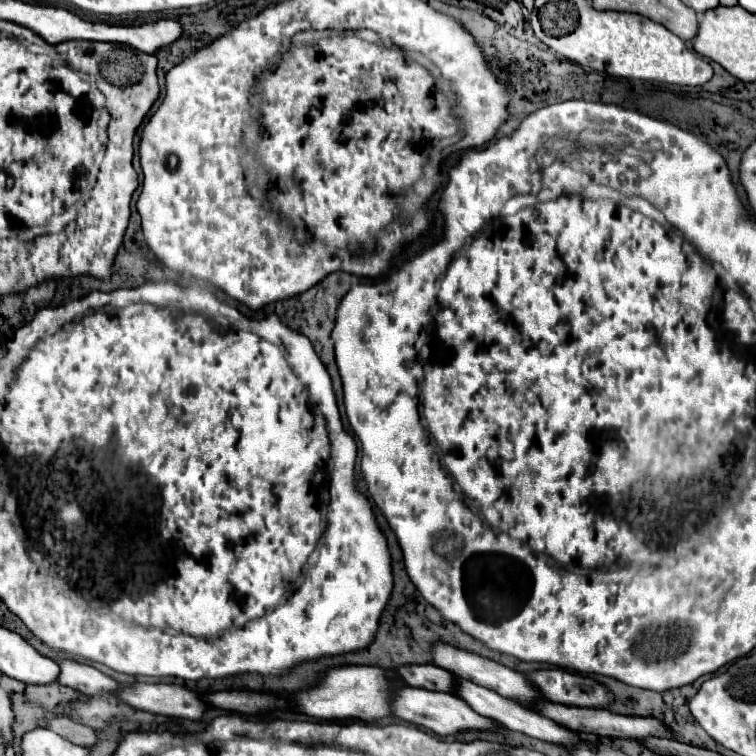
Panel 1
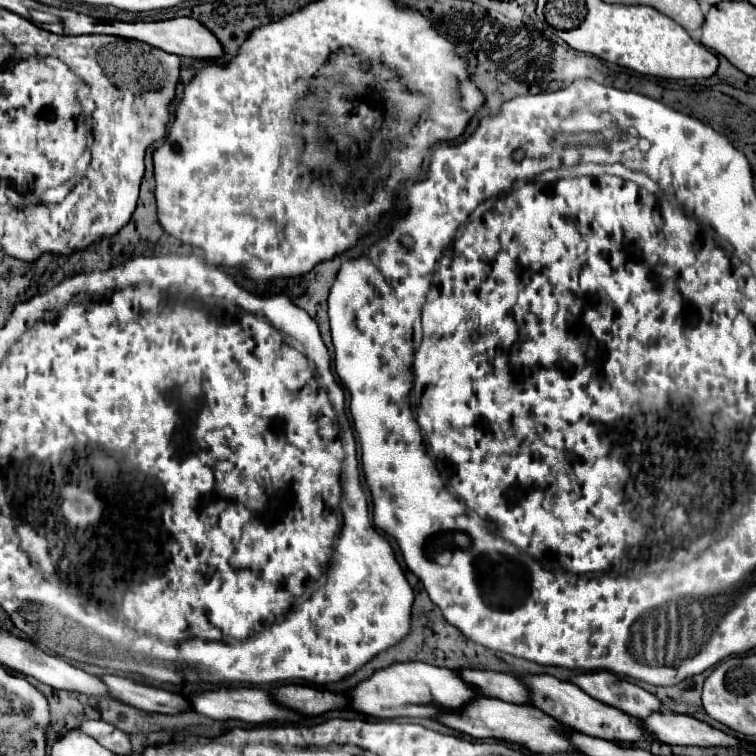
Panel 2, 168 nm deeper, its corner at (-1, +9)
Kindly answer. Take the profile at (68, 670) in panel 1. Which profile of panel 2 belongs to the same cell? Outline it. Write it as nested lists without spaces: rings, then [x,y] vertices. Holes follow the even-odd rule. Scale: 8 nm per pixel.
[[[105,675],[105,677],[101,677],[101,681],[105,681],[105,685],[109,685],[111,697],[115,697],[127,705],[133,705],[141,711],[147,711],[147,713],[175,715],[175,713],[183,713],[183,711],[193,709],[189,699],[175,695],[175,693],[169,693],[165,689],[137,683],[133,679]]]

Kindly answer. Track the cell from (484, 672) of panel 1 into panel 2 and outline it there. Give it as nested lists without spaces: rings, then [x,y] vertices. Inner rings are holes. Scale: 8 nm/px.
[[[521,677],[521,681],[525,681],[525,685],[533,685],[533,697],[537,697],[537,701],[533,701],[533,705],[541,707],[545,713],[549,713],[551,717],[557,717],[557,721],[565,723],[567,727],[591,735],[591,737],[599,737],[599,739],[607,739],[607,741],[627,741],[627,743],[637,743],[637,741],[657,741],[653,735],[647,733],[645,723],[637,717],[631,717],[615,707],[609,707],[593,697],[589,697],[583,689],[579,689],[577,685],[569,683],[569,681],[559,681],[555,677]]]

